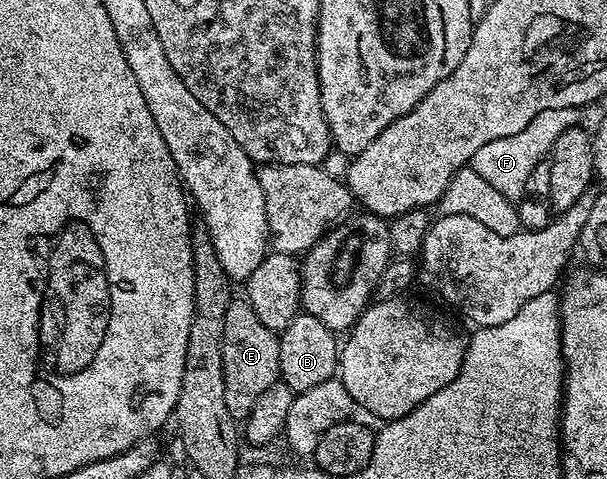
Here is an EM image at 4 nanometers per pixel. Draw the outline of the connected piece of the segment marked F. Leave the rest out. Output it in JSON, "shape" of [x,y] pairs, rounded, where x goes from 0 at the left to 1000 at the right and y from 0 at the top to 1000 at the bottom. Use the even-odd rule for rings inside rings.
{"shape":[[[962,225],[893,230],[893,238],[873,246],[873,259],[863,273],[855,273],[853,280],[835,288],[815,290],[784,313],[773,334],[773,349],[794,365],[807,388],[825,399],[839,418],[855,420],[865,407],[875,359],[908,319],[913,296],[919,292],[919,280],[926,280],[926,271],[957,265],[964,257],[965,236]]]}

